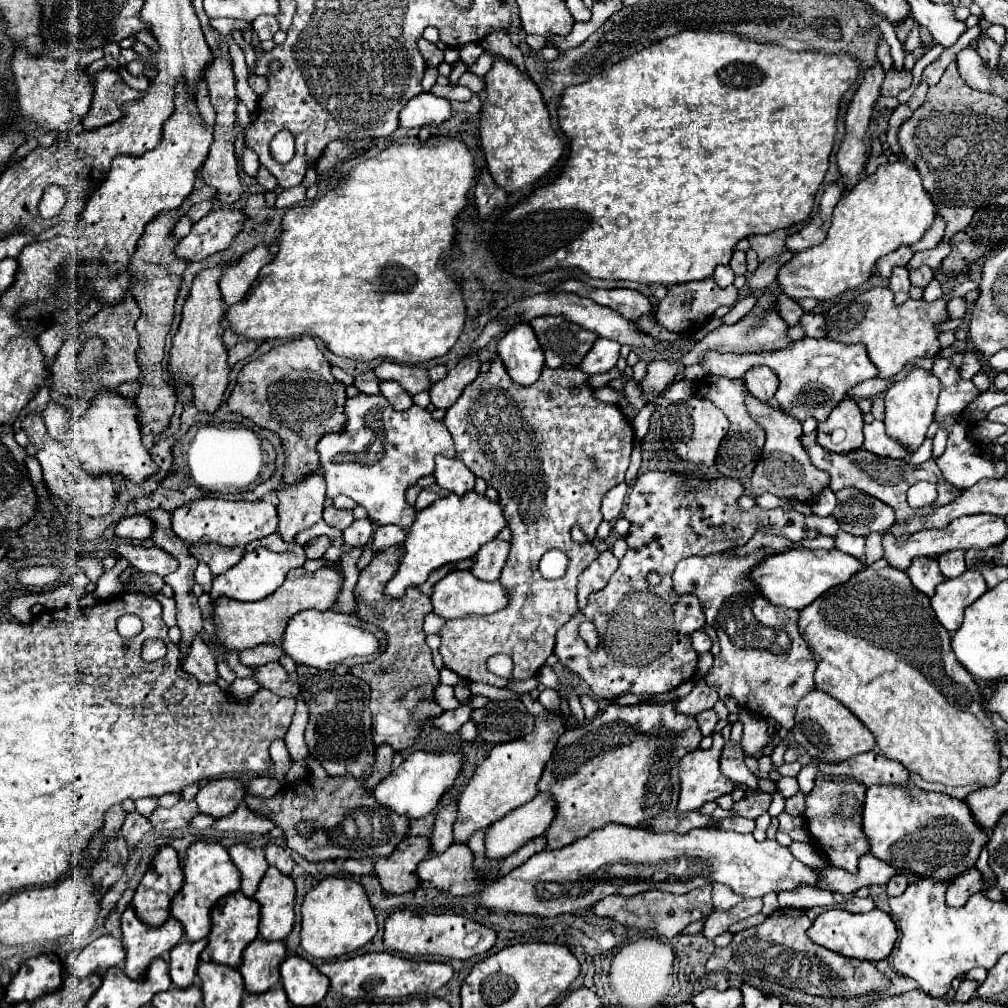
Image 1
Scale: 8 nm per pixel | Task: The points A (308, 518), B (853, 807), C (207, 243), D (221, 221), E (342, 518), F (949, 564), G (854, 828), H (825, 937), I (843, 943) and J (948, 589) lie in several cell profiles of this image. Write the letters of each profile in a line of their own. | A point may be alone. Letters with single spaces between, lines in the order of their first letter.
A
B G
C D
E
F
H I
J

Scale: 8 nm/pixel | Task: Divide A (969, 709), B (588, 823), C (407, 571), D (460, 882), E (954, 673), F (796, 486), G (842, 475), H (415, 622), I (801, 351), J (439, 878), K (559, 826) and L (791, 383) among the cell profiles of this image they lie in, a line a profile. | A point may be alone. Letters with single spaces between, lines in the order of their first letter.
A E
B K
C
D J
F
G
H
I L

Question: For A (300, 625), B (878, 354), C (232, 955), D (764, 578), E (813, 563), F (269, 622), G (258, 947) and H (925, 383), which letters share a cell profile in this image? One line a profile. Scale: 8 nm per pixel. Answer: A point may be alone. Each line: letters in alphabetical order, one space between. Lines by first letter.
A
B
C
D E
F
G
H

